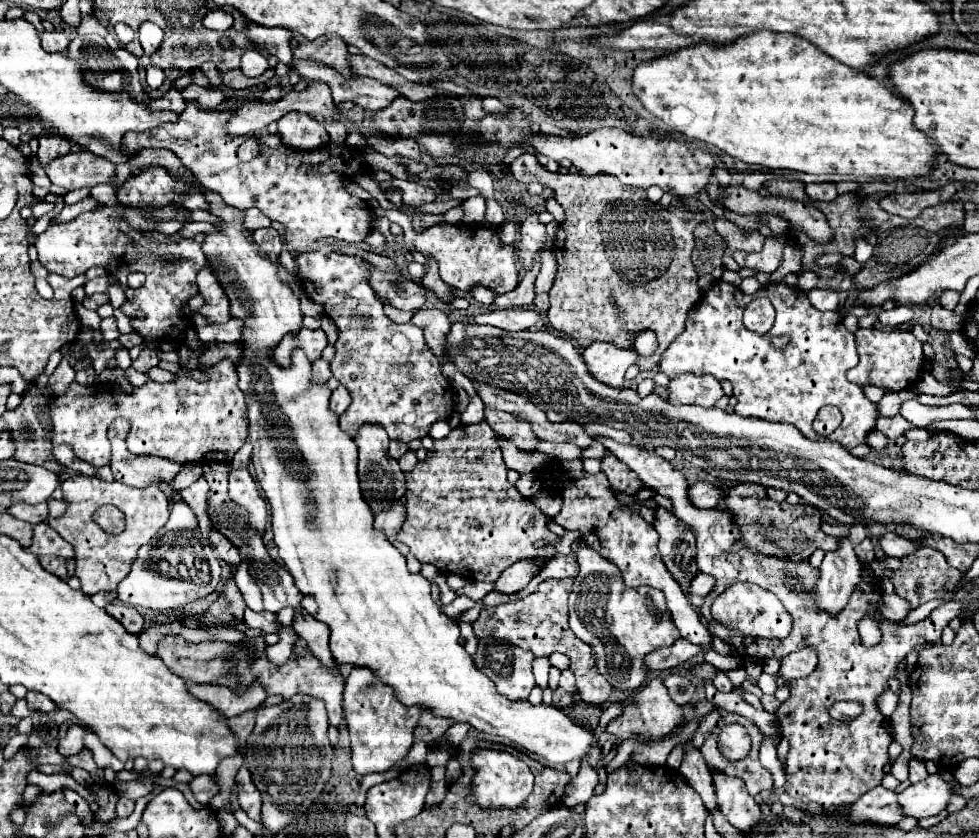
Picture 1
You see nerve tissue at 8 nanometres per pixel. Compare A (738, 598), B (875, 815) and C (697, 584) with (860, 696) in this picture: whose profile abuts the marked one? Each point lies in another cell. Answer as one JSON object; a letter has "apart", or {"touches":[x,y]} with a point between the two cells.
{"A":{"touches":[773,595]},"B":{"touches":[865,792]},"C":{"touches":[710,576]}}

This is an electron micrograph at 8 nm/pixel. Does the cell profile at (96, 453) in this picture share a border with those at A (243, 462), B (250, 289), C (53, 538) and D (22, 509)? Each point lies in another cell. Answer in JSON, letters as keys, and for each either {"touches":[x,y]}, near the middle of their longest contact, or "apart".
{"A":{"touches":[236,451]},"B":{"touches":[245,401]},"C":"apart","D":"apart"}

